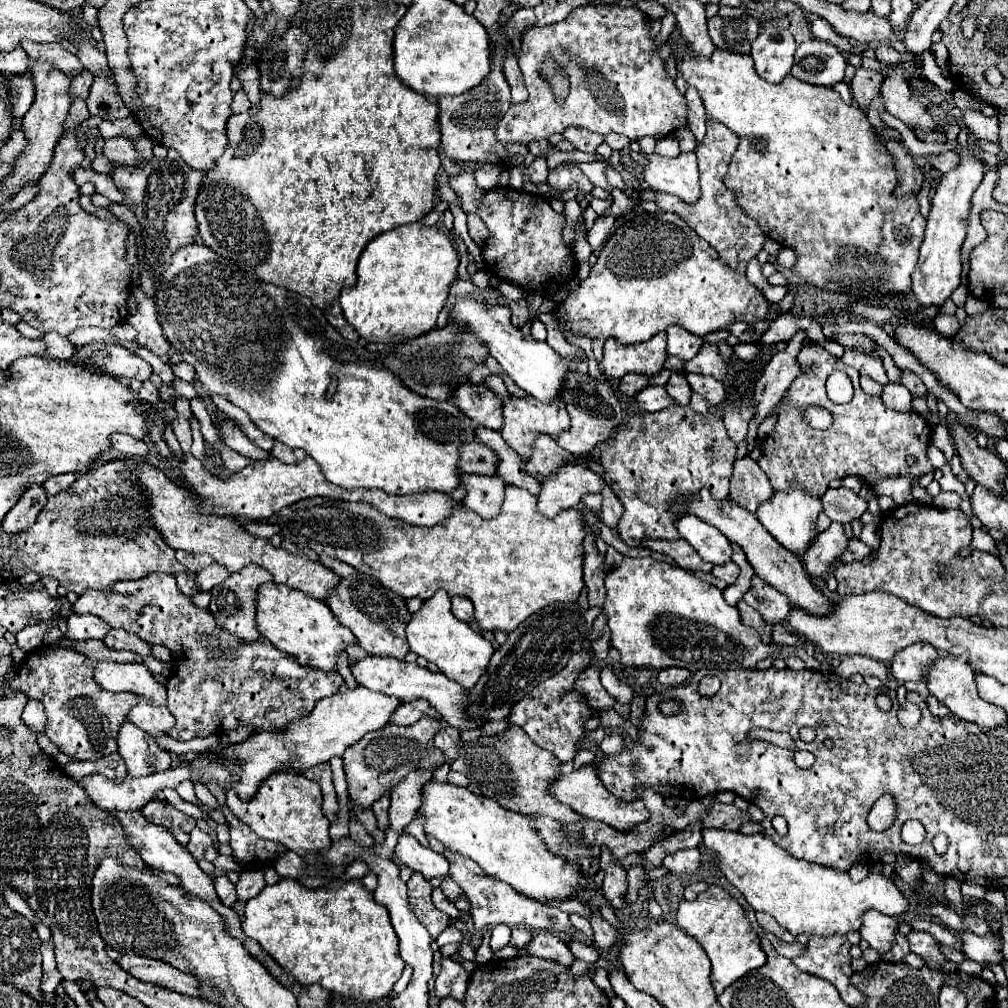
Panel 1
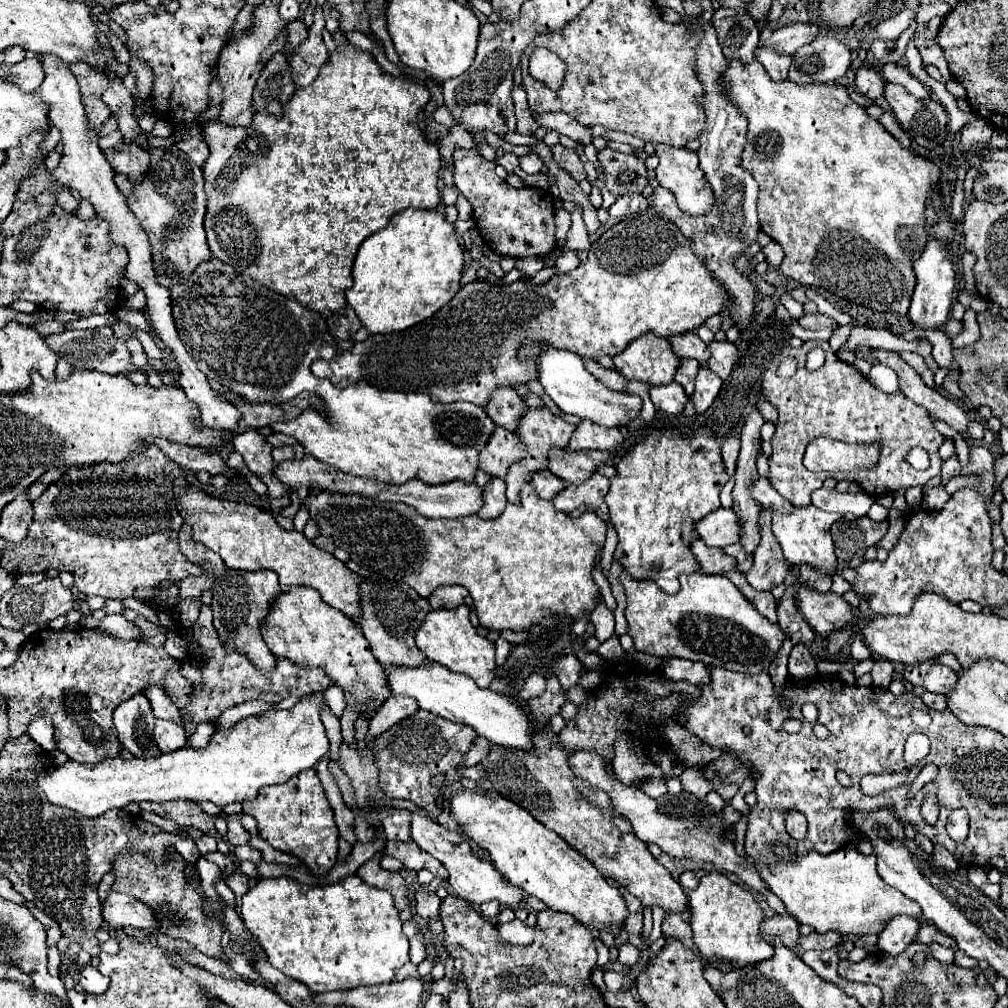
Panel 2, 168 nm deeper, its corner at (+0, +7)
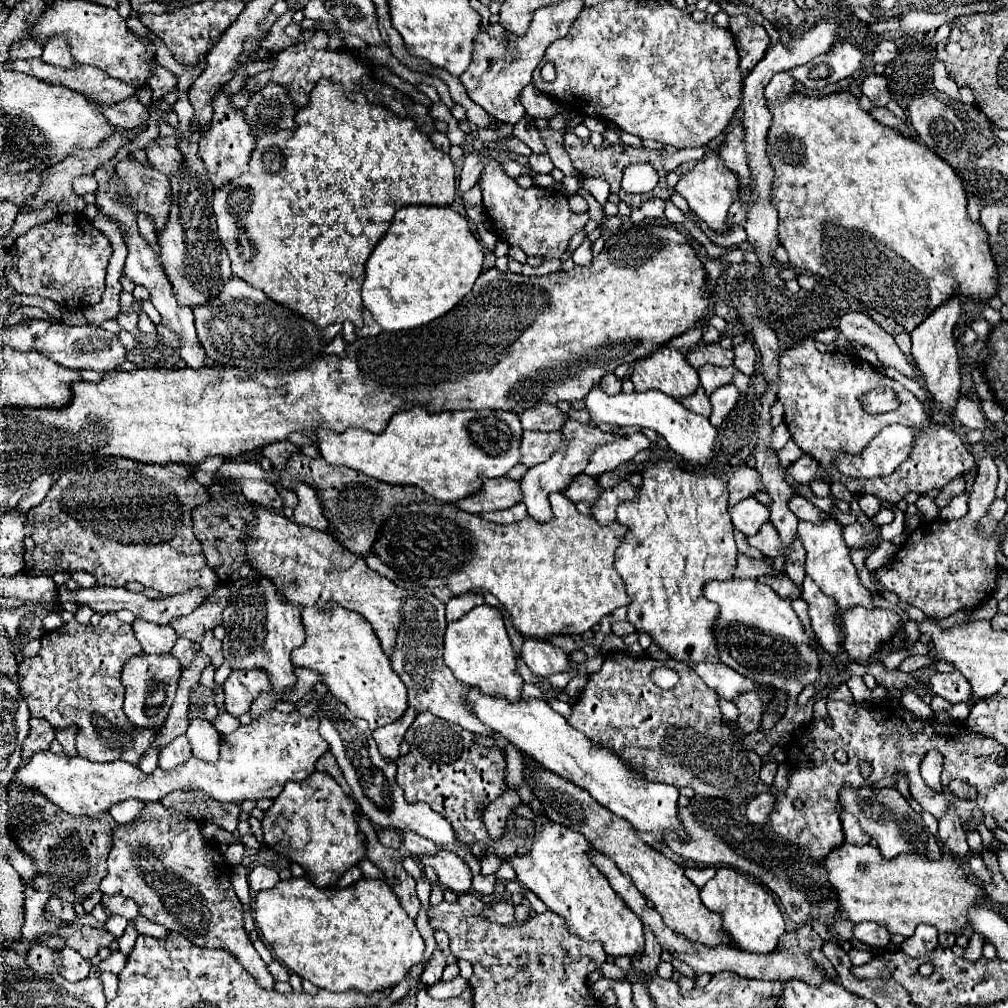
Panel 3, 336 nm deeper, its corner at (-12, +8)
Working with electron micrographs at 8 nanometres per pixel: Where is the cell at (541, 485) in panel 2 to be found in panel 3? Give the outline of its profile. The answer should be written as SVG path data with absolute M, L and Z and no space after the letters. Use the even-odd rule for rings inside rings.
M584 473L578 475L572 483L570 483L570 489L566 489L566 497L574 503L578 501L586 501L590 507L594 507L594 503L598 501L602 489L598 487L598 481L594 477L586 477Z

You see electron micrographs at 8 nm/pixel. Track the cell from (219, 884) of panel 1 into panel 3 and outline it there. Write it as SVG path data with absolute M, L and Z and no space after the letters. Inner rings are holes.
M256 865L250 875L248 875L248 883L250 883L250 889L252 891L262 891L262 889L270 889L274 887L276 883L280 881L278 877L278 871L274 867L268 867L268 865Z

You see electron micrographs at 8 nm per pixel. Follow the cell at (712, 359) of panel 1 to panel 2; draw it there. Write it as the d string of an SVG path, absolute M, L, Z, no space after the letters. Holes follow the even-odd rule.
M714 340L712 342L712 356L708 360L708 368L724 380L732 372L734 364L736 364L736 358L738 358L738 350L732 342Z

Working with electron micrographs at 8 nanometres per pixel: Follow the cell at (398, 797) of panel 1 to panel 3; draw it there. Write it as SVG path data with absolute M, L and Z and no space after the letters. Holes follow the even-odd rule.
M402 833L402 841L404 841L404 847L412 853L412 857L424 857L424 855L438 853L438 845L434 845L434 841L428 841L416 833Z

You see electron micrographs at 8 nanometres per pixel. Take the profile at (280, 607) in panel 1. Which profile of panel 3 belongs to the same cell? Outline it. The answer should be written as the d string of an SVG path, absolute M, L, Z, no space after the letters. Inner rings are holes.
M332 605L330 611L322 611L318 607L304 607L302 623L306 629L306 641L292 651L292 663L296 667L320 673L322 683L342 703L346 703L356 717L368 721L370 731L390 725L402 717L408 707L406 685L392 669L390 659L382 653L378 637L364 617L340 609L340 605Z

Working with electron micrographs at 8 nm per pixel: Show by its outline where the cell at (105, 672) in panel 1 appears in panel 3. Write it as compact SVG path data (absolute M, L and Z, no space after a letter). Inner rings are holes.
M190 721L186 731L190 739L192 755L206 763L216 763L220 759L220 735L210 721Z

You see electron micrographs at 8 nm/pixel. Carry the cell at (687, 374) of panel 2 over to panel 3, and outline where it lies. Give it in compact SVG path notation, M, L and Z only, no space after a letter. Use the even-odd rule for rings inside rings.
M704 365L702 369L698 369L700 375L700 385L704 387L704 391L710 395L714 393L718 387L732 383L734 373L738 373L736 367L712 367L712 365Z

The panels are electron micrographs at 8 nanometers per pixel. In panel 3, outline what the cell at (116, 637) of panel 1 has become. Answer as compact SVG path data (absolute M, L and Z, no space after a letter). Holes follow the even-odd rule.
M220 585L194 613L174 619L170 625L180 637L186 637L190 641L200 643L204 633L208 629L214 629L216 625L222 625L222 611L226 609L230 589L228 585Z

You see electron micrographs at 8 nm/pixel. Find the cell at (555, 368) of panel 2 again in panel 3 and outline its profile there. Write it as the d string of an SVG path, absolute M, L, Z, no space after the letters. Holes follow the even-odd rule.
M598 385L590 389L586 395L586 409L590 411L590 417L596 425L610 423L618 427L648 427L660 433L670 449L682 457L690 467L710 467L714 459L714 441L716 441L717 429L712 423L682 407L676 399L664 395L662 391L644 391L644 393L618 393L618 395L606 395Z

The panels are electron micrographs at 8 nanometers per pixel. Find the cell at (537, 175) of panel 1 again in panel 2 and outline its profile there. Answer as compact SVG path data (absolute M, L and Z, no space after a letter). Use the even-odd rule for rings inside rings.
M530 152L530 154L526 154L526 156L520 158L520 168L522 168L526 174L538 174L538 172L542 172L544 164L542 164L542 160L540 160L538 154Z

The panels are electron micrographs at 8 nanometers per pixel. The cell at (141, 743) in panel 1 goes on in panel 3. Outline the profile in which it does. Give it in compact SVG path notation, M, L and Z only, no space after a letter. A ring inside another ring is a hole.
M136 655L122 667L122 683L126 687L124 713L138 727L160 727L166 721L180 679L180 661L172 655Z

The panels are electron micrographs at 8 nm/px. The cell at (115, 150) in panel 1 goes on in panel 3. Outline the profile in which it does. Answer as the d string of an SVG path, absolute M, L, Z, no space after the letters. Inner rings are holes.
M130 159L116 165L116 175L130 195L132 209L146 213L154 223L156 233L164 231L172 205L168 177L164 173L158 173L150 165L142 165Z

